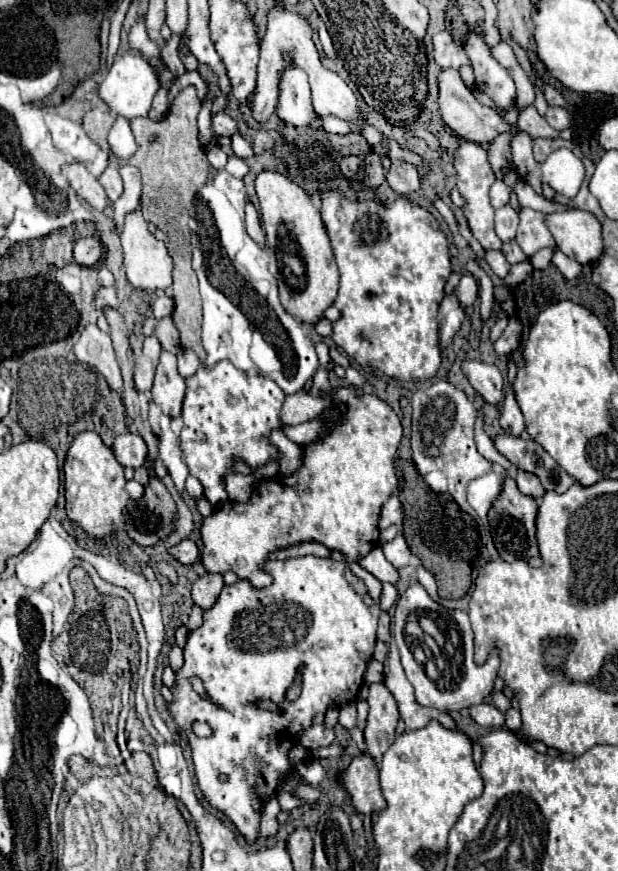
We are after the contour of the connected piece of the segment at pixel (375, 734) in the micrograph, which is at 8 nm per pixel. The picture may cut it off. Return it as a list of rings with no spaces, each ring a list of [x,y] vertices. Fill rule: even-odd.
[[[382,682],[368,684],[368,704],[370,714],[364,728],[364,740],[366,740],[366,754],[374,758],[376,764],[380,764],[382,754],[393,744],[395,740],[396,726],[398,724],[398,708],[394,696],[386,690]]]

